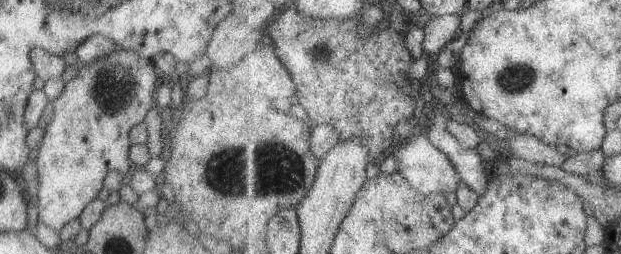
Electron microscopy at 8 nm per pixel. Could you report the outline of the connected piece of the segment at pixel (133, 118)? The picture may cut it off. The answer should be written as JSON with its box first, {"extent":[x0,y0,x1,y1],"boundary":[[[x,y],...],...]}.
{"extent":[35,47,162,231],"boundary":[[[115,47],[112,53],[100,57],[100,59],[94,59],[90,61],[88,65],[79,64],[77,67],[78,73],[74,79],[66,81],[60,95],[56,99],[51,100],[52,107],[54,108],[52,112],[52,119],[47,125],[42,137],[42,145],[38,149],[38,156],[36,157],[37,173],[38,173],[38,188],[35,192],[37,196],[37,209],[38,209],[38,218],[39,221],[46,227],[53,231],[59,231],[68,221],[72,219],[77,219],[82,213],[82,210],[92,199],[97,198],[99,191],[103,188],[103,179],[108,172],[117,171],[121,176],[124,176],[130,171],[131,162],[128,159],[128,150],[129,150],[129,132],[132,130],[134,125],[141,123],[146,116],[146,113],[152,108],[152,105],[155,105],[155,92],[158,89],[158,85],[162,80],[162,76],[158,73],[155,65],[153,63],[148,63],[146,59],[140,59],[134,51],[124,51],[120,47]]]}

